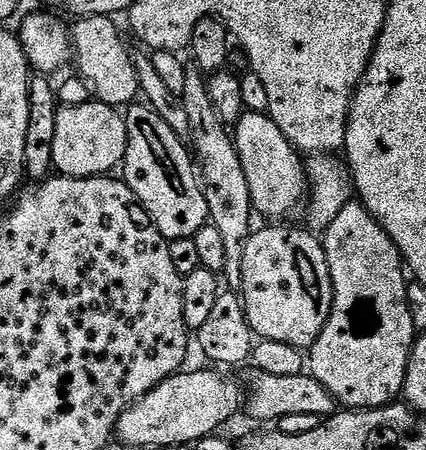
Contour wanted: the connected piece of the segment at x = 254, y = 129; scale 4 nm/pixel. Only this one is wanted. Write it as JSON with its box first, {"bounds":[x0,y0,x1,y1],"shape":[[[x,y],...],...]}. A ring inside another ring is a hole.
{"bounds":[234,110,309,220],"shape":[[[253,110],[244,113],[236,121],[234,141],[238,160],[242,160],[242,172],[246,172],[246,184],[250,184],[252,208],[264,220],[284,220],[287,214],[292,214],[305,201],[309,193],[306,162],[301,151],[282,136],[282,128],[274,124],[267,113],[259,114]]]}

